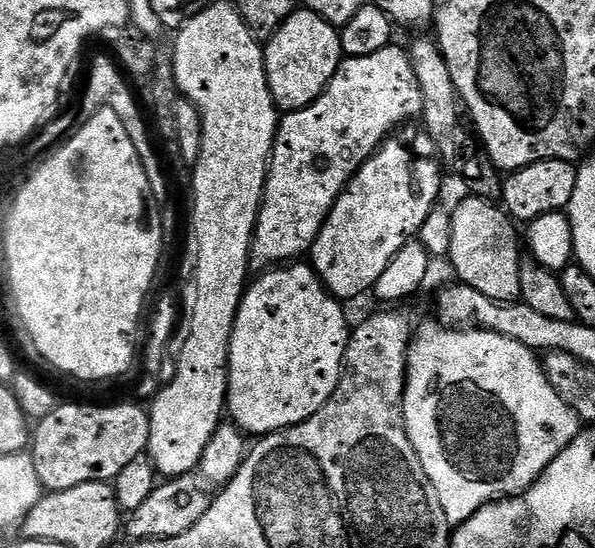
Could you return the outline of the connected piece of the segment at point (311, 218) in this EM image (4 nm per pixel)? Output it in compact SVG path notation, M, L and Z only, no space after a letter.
M397 48L375 51L375 55L366 57L345 57L319 99L312 101L305 109L297 109L280 118L273 140L273 154L269 157L269 178L265 180L261 209L257 212L257 228L253 230L250 270L268 271L300 258L297 257L300 253L308 254L337 196L345 190L351 178L381 148L396 125L420 114L421 92L415 71L409 62L408 52Z

